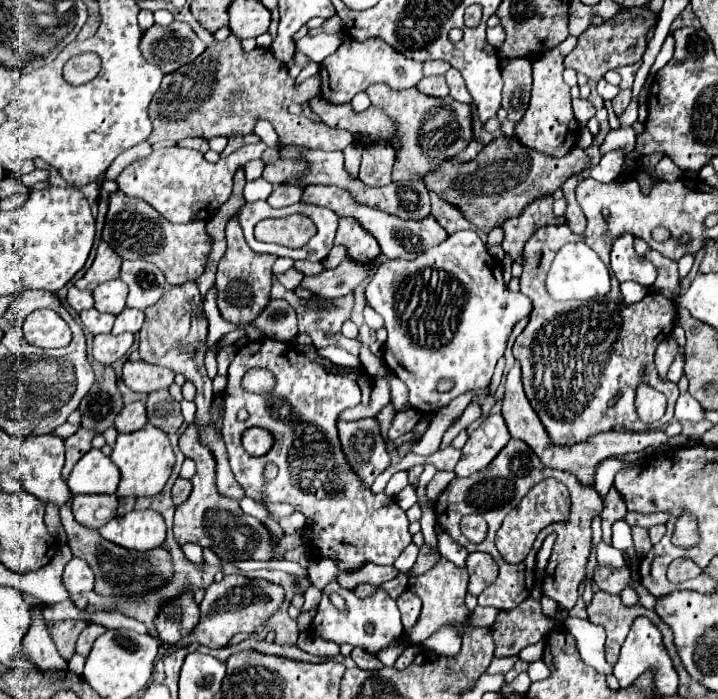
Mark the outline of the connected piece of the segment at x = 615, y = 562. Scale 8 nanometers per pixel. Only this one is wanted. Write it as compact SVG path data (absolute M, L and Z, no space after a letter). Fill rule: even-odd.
M603 540L597 544L597 562L599 566L607 566L607 568L621 568L625 564L625 558L621 554L615 554L615 548L605 544Z

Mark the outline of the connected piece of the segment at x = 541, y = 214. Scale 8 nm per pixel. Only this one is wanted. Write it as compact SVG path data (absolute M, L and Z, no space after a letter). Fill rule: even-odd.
M553 196L537 198L533 200L533 204L527 204L521 216L511 218L503 224L503 232L505 232L503 250L507 256L511 256L513 262L523 254L525 242L535 234L537 228L547 226L547 224L563 224L561 218L553 216L551 204L553 204Z

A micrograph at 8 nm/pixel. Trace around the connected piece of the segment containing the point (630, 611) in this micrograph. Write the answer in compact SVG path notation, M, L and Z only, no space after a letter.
M603 590L593 594L593 602L587 608L587 618L589 618L589 622L603 626L607 632L605 658L609 664L617 662L619 650L621 650L621 646L629 634L629 628L637 616L645 616L645 618L653 620L653 624L657 624L657 628L661 630L663 642L665 642L665 636L669 636L671 630L667 624L663 624L663 620L653 610L647 610L641 604L625 606L621 602L619 594L613 596L613 594L607 594Z

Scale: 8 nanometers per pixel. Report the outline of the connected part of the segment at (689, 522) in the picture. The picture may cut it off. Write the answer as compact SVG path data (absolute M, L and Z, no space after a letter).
M683 512L681 516L677 516L675 530L673 530L673 544L681 548L693 548L699 544L699 530L693 514Z

